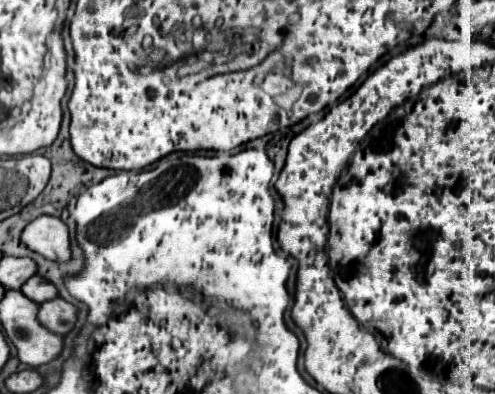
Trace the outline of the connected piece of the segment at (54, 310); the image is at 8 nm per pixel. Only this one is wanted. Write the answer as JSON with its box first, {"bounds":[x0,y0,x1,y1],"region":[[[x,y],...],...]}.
{"bounds":[38,298,76,336],"region":[[[54,298],[38,306],[38,318],[40,324],[44,324],[44,328],[56,332],[58,336],[64,336],[74,328],[76,308],[62,298]]]}

